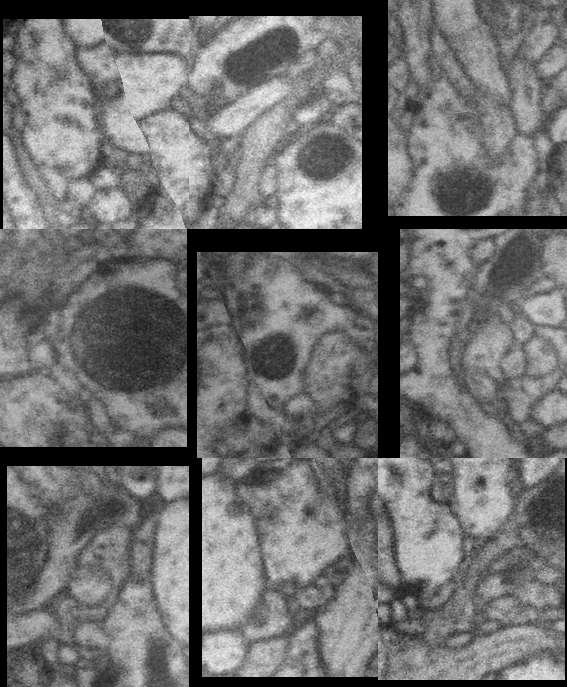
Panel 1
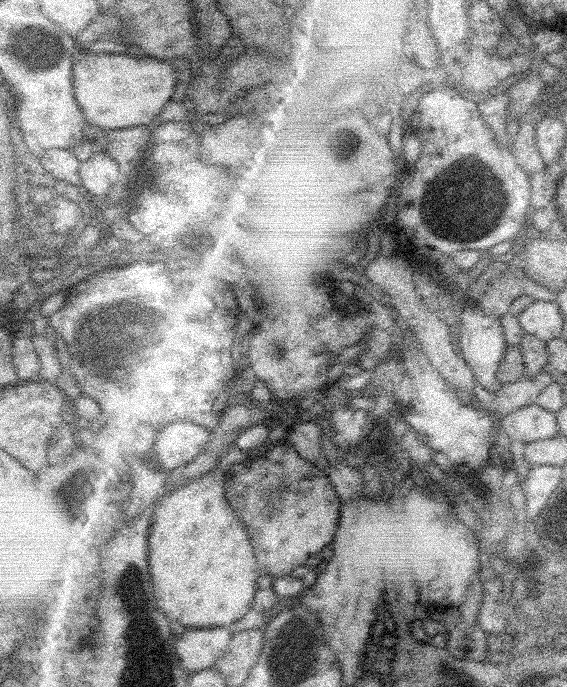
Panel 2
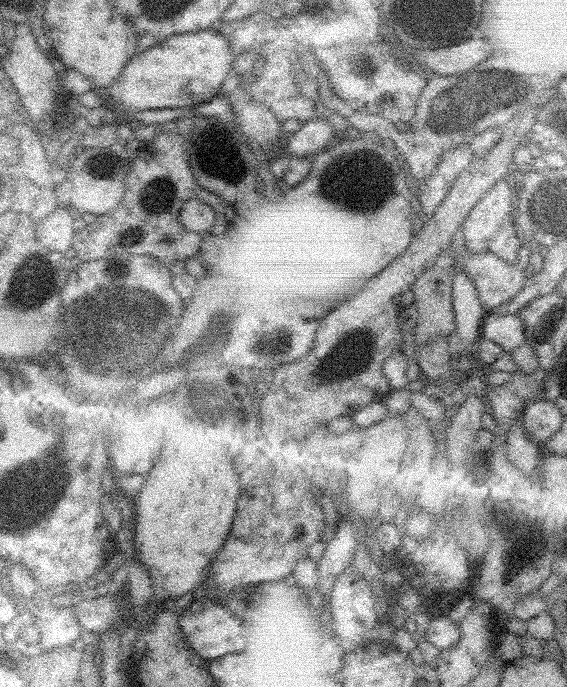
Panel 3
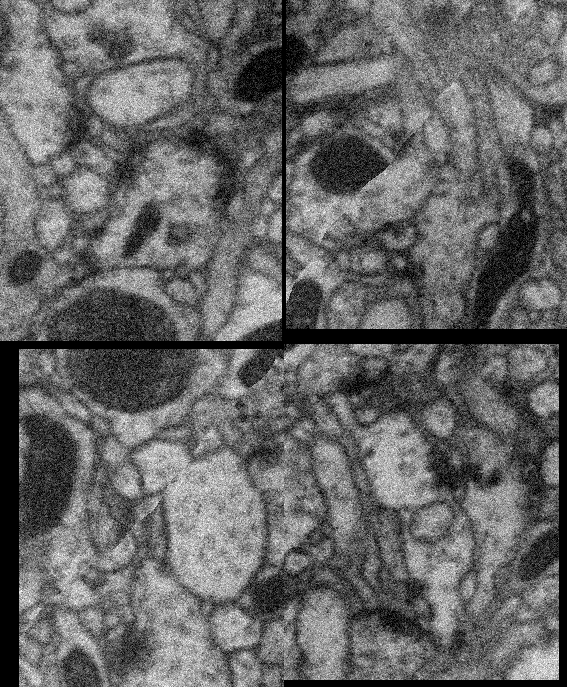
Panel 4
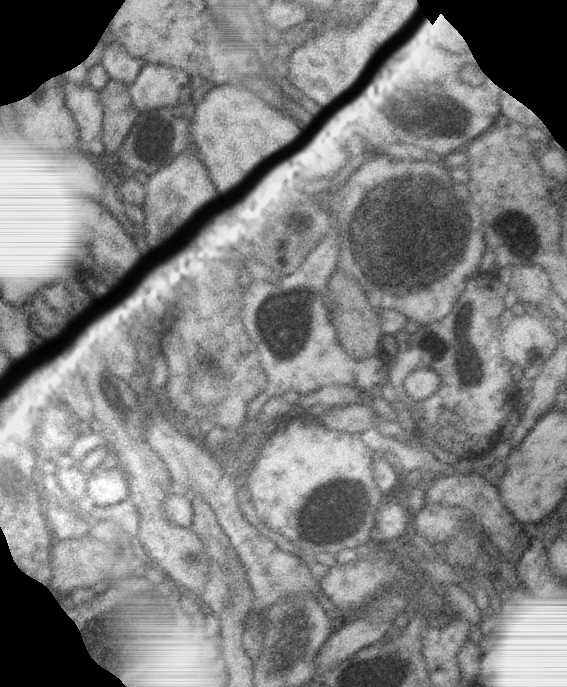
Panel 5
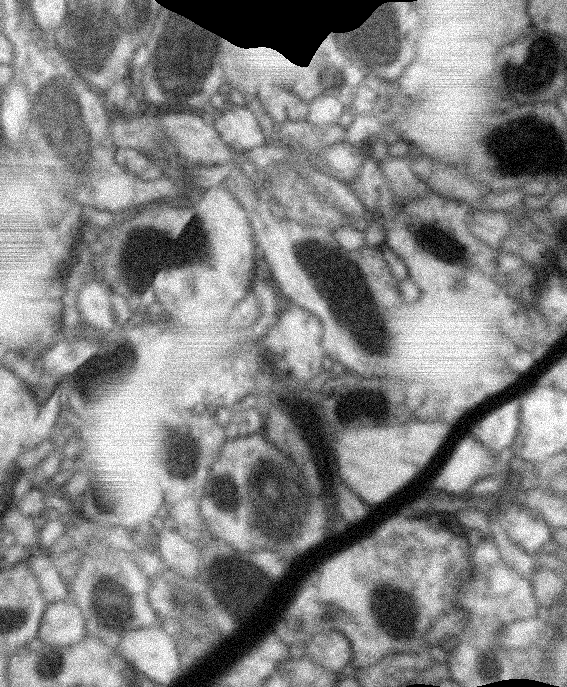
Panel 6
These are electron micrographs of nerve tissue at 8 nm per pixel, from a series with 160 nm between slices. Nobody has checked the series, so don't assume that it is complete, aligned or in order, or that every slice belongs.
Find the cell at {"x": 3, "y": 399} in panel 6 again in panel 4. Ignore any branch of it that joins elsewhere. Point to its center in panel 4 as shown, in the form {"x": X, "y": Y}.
{"x": 133, "y": 96}

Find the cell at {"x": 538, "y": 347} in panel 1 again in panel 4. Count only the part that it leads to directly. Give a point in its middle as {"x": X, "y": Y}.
{"x": 525, "y": 362}

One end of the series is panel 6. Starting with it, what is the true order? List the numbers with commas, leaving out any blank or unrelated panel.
6, 3, 5, 4, 1, 2

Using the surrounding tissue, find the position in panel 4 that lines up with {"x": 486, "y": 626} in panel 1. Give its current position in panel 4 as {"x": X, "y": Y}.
{"x": 501, "y": 628}

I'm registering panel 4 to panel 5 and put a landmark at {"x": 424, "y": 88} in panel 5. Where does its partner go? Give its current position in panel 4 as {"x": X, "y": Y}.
{"x": 26, "y": 447}

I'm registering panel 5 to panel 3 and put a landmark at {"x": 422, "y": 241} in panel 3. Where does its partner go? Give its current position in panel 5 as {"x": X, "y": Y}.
{"x": 235, "y": 502}

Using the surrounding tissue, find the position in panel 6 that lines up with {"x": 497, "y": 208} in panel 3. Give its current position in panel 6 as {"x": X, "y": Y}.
{"x": 175, "y": 123}

